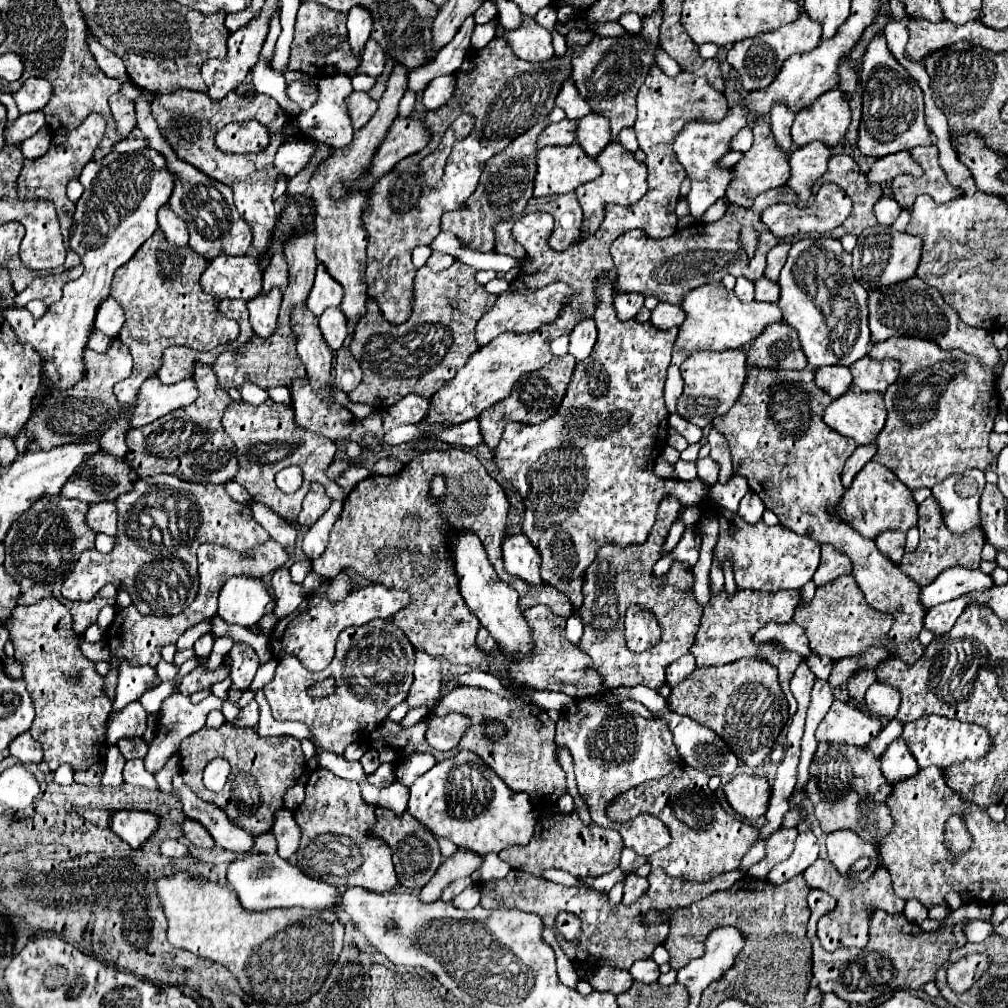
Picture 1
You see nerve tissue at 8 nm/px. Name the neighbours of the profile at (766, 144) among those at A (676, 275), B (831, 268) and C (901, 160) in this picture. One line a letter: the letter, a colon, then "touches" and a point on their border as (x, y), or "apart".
A: touches (739, 205)
B: apart
C: apart

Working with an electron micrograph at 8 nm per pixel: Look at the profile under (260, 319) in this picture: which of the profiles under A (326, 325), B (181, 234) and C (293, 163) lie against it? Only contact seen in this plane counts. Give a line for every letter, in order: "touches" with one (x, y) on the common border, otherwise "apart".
A: apart
B: apart
C: apart

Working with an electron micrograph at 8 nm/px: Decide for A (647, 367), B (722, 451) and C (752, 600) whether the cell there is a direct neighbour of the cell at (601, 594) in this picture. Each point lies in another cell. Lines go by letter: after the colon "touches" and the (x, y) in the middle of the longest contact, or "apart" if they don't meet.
A: touches (626, 546)
B: apart
C: touches (697, 629)

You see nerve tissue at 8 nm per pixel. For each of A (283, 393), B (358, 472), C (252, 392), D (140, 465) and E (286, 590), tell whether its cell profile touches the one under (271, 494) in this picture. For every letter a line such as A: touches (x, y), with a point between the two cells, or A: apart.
A: touches (279, 403)
B: touches (341, 486)
C: touches (254, 404)
D: touches (231, 439)
E: apart

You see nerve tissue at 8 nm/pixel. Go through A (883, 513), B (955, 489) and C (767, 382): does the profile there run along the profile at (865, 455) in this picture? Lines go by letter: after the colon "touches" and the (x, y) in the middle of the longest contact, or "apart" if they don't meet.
A: touches (857, 473)
B: apart
C: touches (843, 467)

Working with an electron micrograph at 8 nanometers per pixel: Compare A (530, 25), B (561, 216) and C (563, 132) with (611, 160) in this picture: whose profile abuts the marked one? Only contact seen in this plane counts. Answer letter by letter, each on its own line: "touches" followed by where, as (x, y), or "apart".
A: apart
B: touches (582, 213)
C: apart

